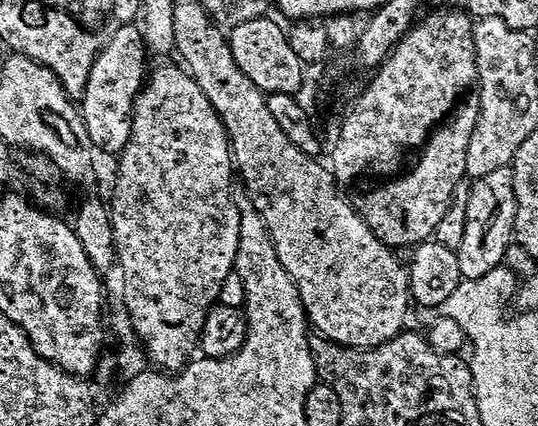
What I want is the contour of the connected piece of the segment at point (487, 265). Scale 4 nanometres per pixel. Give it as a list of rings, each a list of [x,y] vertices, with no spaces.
[[[511,167],[490,170],[485,177],[471,181],[472,189],[466,192],[466,220],[462,244],[455,250],[458,258],[458,270],[464,280],[477,280],[490,270],[505,263],[508,243],[514,240],[516,226],[516,195],[512,181]]]

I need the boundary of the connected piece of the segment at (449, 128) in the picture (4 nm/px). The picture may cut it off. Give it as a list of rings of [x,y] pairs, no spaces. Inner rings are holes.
[[[472,94],[465,104],[464,102],[465,100],[428,137],[420,152],[424,153],[413,166],[412,172],[389,184],[380,184],[377,188],[370,189],[358,200],[358,211],[366,226],[370,226],[374,235],[393,250],[404,247],[407,249],[429,239],[457,195],[456,187],[459,186],[460,179],[465,179],[466,152],[476,130],[480,97]]]

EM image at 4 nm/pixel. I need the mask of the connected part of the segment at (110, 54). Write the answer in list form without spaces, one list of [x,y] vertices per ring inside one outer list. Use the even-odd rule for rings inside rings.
[[[130,23],[118,30],[114,38],[110,38],[110,42],[100,51],[90,70],[90,78],[86,82],[82,97],[82,113],[89,137],[102,151],[123,153],[132,138],[136,98],[146,83],[144,56],[146,57],[146,49],[141,29],[135,23]]]

